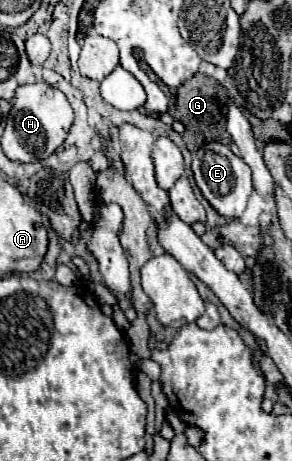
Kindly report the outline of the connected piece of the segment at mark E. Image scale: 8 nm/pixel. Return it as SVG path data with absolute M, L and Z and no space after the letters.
M207 141L195 153L191 169L193 169L195 183L201 189L203 197L211 203L211 207L219 215L229 217L229 219L239 219L243 215L243 211L247 207L247 201L253 193L251 169L247 167L247 163L243 159L233 155L231 149L227 145L223 145L221 141Z

